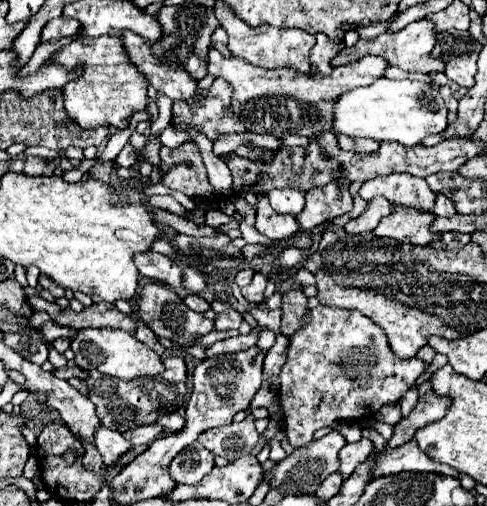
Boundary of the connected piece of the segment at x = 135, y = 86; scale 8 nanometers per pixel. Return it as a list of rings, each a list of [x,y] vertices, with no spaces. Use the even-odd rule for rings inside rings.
[[[99,36],[93,40],[73,40],[69,46],[57,50],[51,58],[67,70],[81,68],[81,76],[63,86],[63,106],[71,122],[83,130],[97,130],[99,126],[125,128],[135,110],[145,110],[147,106],[147,84],[145,76],[129,64],[125,50],[121,50],[121,40],[113,36]]]

